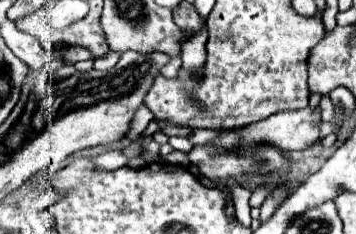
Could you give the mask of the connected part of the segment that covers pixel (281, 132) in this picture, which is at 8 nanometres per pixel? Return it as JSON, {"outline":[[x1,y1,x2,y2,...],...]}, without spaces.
{"outline":[[302,108,302,110,286,110,286,112,278,112,268,116,266,120,254,122,246,128,242,128,240,132,222,132,222,136,218,136,214,130,192,130,192,128,174,128,172,124,160,122,162,132,166,132,168,136,188,136,192,144,210,144,210,140,214,140,216,144,226,144,226,148,234,148,234,144,242,144,242,142,266,142,266,144,278,144,278,148,292,152,292,150,306,150,312,144,318,142,320,138,320,124,322,124,322,110,318,108]]}

